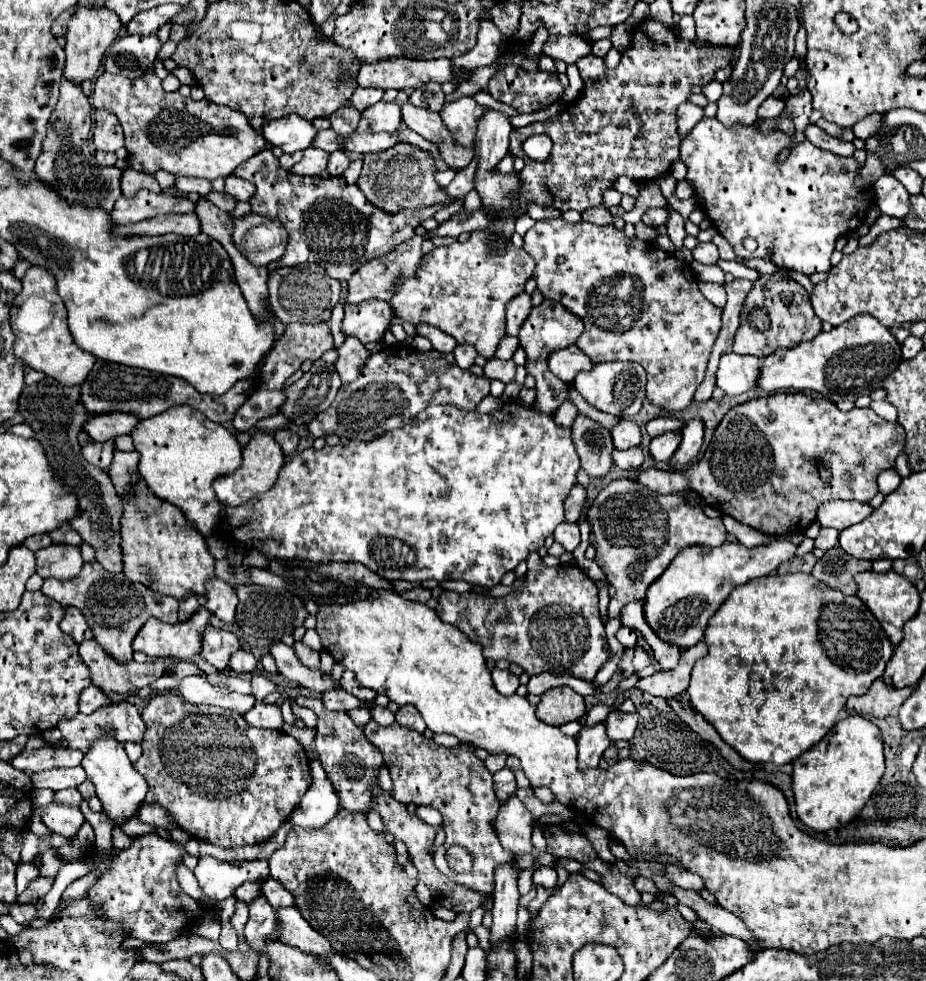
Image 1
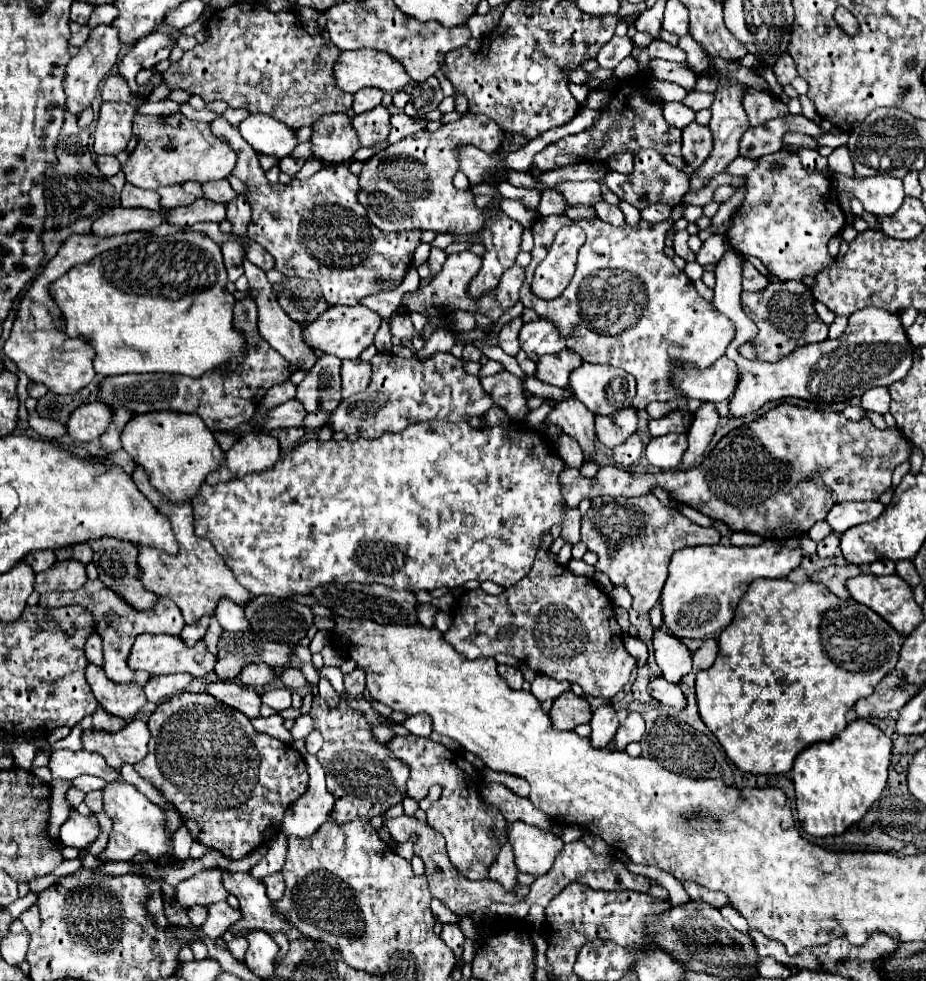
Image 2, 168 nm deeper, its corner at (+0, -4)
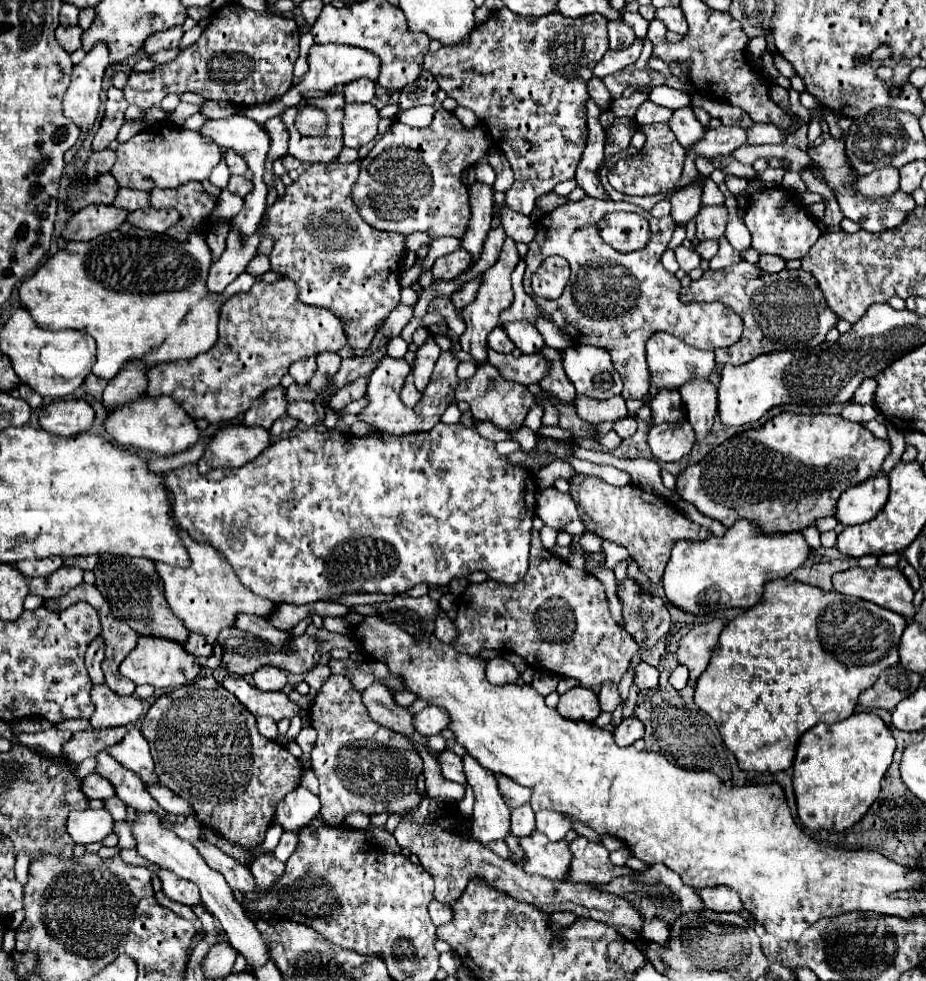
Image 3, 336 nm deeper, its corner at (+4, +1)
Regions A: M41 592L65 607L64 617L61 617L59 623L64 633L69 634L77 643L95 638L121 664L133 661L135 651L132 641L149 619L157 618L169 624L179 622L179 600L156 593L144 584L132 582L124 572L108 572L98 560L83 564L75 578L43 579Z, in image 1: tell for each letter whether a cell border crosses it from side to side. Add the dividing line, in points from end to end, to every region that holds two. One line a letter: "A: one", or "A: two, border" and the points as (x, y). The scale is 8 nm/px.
A: two, border (65, 607), (72, 606), (79, 611), (91, 630), (93, 637)

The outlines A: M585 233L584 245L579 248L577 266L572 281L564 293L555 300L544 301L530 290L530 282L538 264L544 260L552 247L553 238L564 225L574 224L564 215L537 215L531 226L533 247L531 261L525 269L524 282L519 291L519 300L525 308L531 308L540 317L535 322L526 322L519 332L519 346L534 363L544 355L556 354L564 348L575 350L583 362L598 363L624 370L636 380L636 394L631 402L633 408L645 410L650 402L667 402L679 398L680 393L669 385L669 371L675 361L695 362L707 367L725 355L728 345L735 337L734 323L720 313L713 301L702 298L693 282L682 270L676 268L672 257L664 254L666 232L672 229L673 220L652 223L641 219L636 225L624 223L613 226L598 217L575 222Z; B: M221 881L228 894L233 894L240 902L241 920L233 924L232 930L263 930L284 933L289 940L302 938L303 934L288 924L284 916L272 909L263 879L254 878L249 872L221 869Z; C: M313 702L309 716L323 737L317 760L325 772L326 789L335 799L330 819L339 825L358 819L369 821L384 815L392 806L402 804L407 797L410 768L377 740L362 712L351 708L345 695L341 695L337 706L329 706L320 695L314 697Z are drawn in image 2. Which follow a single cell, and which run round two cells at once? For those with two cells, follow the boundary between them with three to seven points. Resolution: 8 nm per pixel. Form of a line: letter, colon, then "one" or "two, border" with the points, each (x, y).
A: two, border (540, 318), (545, 318), (556, 329), (567, 346)
B: one
C: one

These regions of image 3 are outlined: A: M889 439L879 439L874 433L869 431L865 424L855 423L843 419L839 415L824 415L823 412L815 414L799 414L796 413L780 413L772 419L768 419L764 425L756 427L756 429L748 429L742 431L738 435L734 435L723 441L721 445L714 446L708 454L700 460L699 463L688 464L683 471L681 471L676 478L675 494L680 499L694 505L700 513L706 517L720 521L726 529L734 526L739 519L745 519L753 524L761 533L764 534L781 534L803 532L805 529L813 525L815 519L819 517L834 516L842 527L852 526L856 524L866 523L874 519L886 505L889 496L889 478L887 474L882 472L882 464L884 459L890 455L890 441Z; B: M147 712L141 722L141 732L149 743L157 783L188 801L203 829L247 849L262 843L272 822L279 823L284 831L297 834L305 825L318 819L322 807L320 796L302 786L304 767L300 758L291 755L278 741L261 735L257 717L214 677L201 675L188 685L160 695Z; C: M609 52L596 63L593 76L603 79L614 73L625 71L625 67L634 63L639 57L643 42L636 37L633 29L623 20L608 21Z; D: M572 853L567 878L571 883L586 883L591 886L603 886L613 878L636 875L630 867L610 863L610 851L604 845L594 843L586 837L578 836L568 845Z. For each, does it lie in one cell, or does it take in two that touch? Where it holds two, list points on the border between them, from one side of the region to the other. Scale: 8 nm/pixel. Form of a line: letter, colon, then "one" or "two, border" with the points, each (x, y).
A: two, border (881, 471), (875, 476), (848, 488), (835, 503), (834, 515)
B: two, border (300, 784), (291, 790), (275, 807), (273, 821)
C: two, border (636, 37), (631, 45), (624, 49), (609, 50)
D: one

